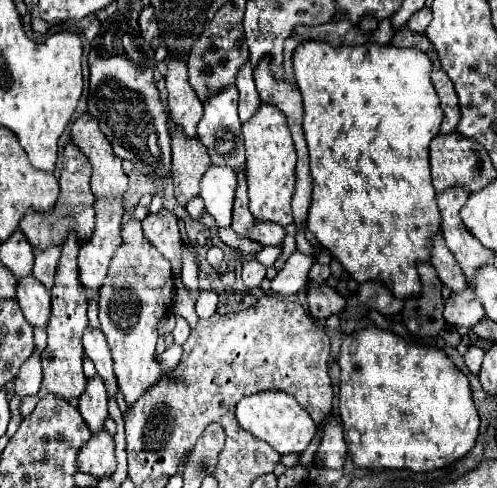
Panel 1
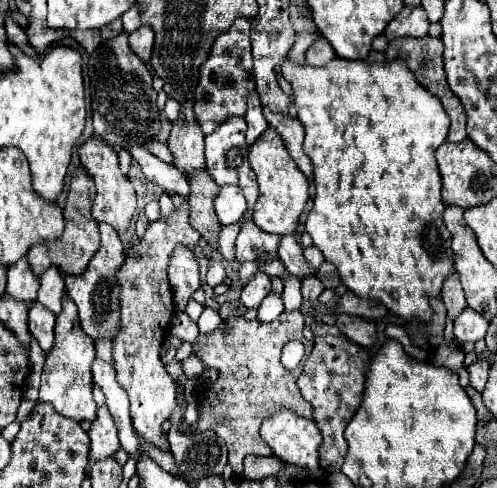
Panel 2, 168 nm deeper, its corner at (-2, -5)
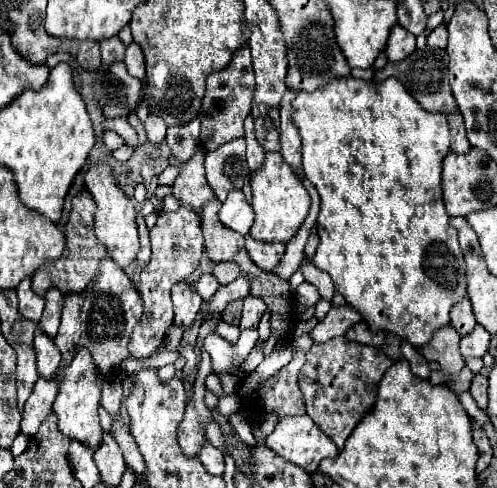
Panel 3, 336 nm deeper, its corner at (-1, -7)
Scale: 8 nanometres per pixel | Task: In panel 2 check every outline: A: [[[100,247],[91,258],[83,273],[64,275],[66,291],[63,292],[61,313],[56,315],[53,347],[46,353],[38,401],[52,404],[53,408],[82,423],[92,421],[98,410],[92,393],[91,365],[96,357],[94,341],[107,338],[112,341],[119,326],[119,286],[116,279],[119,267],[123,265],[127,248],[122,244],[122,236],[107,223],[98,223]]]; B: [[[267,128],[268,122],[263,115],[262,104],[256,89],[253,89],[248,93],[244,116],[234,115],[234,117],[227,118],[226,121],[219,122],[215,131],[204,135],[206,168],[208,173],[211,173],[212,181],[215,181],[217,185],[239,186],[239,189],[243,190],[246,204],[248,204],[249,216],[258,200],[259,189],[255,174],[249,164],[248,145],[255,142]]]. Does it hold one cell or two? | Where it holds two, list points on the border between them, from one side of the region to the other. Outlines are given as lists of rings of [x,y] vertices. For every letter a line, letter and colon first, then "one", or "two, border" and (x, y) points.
A: two, border (66, 291), (67, 296), (75, 304), (82, 331), (93, 341)
B: two, border (244, 116), (245, 131), (247, 145)

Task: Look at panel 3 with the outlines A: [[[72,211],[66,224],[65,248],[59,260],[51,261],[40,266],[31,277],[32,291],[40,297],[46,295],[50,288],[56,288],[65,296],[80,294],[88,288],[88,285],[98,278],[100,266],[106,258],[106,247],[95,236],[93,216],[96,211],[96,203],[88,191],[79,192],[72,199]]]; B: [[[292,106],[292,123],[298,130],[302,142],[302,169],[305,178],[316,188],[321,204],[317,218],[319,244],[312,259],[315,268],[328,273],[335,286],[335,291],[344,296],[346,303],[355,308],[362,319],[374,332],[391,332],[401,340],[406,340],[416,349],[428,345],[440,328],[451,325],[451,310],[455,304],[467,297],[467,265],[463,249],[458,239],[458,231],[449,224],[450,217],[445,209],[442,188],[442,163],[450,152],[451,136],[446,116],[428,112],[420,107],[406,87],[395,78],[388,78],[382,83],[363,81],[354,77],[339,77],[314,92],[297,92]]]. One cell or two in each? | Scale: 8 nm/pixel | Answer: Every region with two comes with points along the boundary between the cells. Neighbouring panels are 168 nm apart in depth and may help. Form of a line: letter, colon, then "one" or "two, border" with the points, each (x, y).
A: one
B: one

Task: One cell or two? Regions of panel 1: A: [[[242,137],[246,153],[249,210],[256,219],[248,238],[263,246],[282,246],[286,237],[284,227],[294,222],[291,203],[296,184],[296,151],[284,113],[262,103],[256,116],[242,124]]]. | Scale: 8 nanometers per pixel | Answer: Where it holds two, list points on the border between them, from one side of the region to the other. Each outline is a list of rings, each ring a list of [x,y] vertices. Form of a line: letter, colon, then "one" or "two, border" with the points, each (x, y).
A: two, border (256, 221), (270, 221), (283, 227)

